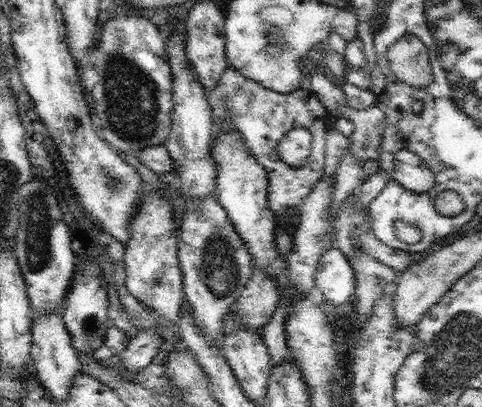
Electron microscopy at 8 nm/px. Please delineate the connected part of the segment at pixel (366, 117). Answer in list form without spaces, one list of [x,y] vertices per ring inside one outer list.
[[[375,102],[371,107],[364,108],[364,110],[354,109],[349,104],[343,105],[340,108],[340,117],[350,120],[355,126],[355,130],[349,136],[353,157],[361,164],[364,164],[368,159],[379,160],[382,136],[386,127],[386,115],[381,105]]]

